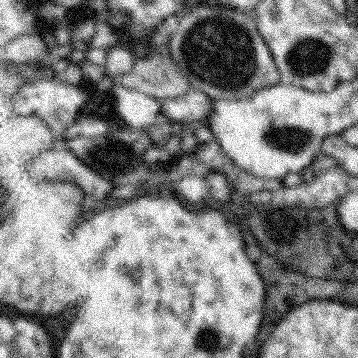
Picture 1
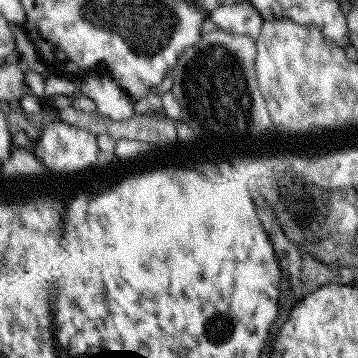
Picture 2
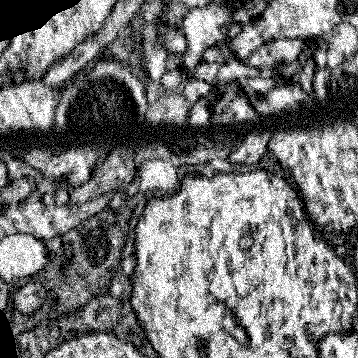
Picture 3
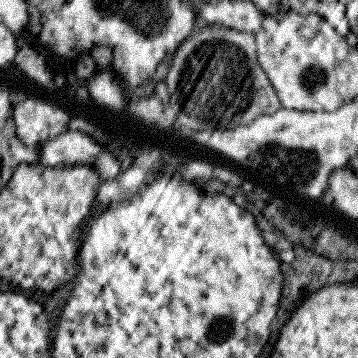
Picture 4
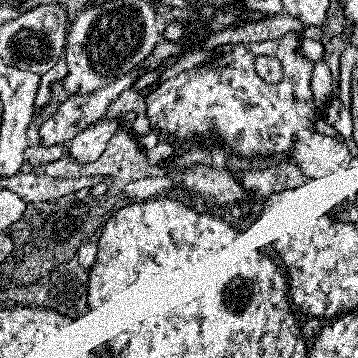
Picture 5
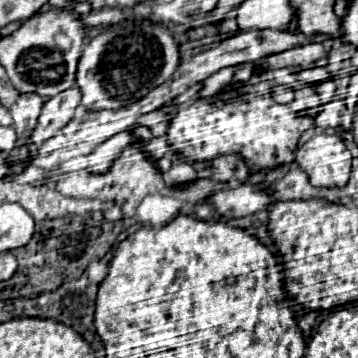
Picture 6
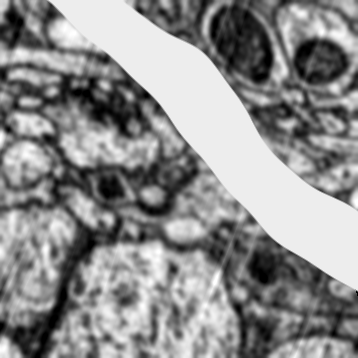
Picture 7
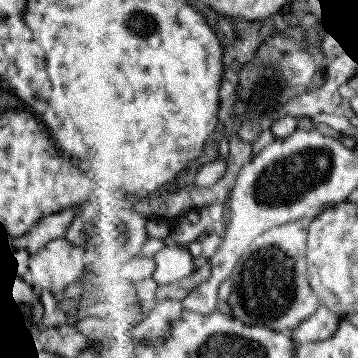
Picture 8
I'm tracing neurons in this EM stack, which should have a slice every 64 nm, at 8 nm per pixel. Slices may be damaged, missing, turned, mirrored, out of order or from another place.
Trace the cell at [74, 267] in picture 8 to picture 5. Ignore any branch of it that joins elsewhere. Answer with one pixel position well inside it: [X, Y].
[323, 159]

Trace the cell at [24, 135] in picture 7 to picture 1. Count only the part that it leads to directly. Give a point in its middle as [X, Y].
[60, 104]

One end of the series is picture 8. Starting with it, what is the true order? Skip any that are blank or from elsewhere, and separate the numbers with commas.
8, 2, 4, 1, 3, 7, 6, 5

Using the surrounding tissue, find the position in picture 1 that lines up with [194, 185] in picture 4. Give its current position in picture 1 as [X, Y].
[179, 195]

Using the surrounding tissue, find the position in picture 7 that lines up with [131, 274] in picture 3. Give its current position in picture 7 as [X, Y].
[238, 301]

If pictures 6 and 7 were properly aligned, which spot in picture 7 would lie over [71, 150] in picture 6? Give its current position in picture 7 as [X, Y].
[300, 134]

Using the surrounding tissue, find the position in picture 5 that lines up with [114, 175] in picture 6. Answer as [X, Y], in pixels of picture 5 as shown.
[103, 155]

